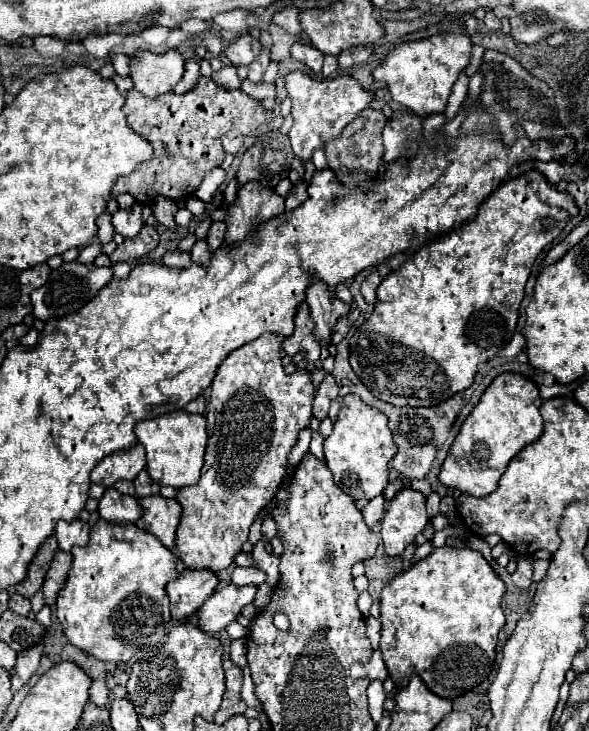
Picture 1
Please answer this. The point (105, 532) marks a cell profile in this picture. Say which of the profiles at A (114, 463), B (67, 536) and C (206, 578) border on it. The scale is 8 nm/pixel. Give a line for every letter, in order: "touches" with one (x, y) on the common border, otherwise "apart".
A: apart
B: touches (82, 545)
C: touches (167, 595)

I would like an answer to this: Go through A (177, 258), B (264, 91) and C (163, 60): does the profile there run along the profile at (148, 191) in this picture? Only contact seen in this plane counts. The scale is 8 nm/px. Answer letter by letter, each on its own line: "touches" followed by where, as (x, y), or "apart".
A: apart
B: touches (249, 95)
C: touches (150, 96)

